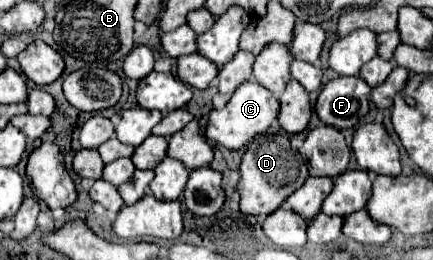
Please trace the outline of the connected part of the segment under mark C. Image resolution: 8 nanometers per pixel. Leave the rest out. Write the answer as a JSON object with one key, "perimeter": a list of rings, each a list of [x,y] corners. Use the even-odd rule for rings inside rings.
{"perimeter":[[[249,79],[235,89],[233,97],[229,99],[229,103],[223,109],[211,109],[209,111],[205,137],[213,143],[219,143],[219,145],[231,149],[231,151],[243,149],[253,141],[255,135],[265,133],[269,129],[269,125],[277,117],[277,113],[279,113],[277,97],[273,97],[273,93],[269,93],[263,85],[257,85],[257,81]]]}

